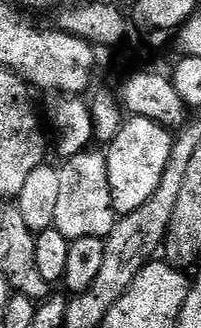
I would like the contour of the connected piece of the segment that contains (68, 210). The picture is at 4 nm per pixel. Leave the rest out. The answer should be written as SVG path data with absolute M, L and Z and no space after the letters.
M92 148L83 150L59 167L60 188L54 211L54 227L69 240L82 236L105 239L118 221L110 196L108 159L103 153L95 154L94 151Z

